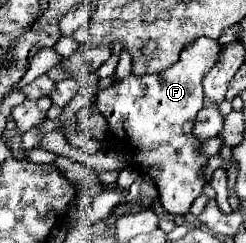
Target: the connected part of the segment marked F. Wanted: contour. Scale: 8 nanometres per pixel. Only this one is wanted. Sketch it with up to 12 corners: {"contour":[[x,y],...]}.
{"contour":[[216,40],[98,92],[114,144],[188,214],[206,184],[192,126]]}

